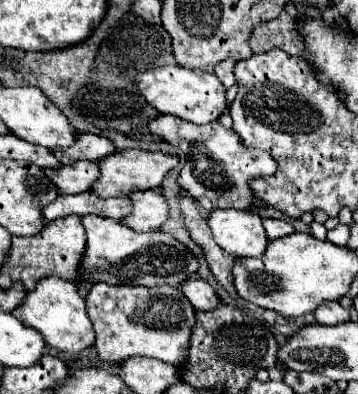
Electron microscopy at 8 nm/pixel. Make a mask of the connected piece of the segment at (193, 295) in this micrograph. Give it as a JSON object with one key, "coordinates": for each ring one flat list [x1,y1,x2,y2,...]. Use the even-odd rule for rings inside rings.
{"coordinates":[[192,276,190,280,186,280,182,284,182,292,186,294,186,298,192,302,196,310,214,310,214,306,220,304,214,288,204,278,198,278,198,276]]}

